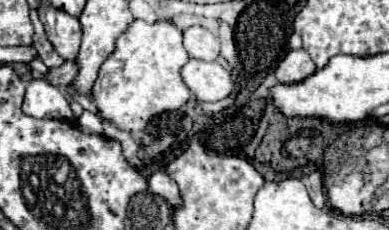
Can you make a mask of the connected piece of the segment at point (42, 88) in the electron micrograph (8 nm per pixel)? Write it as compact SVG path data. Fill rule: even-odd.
M33 79L27 87L23 113L39 119L59 119L73 121L73 113L69 109L69 101L61 89L45 83L43 79Z

